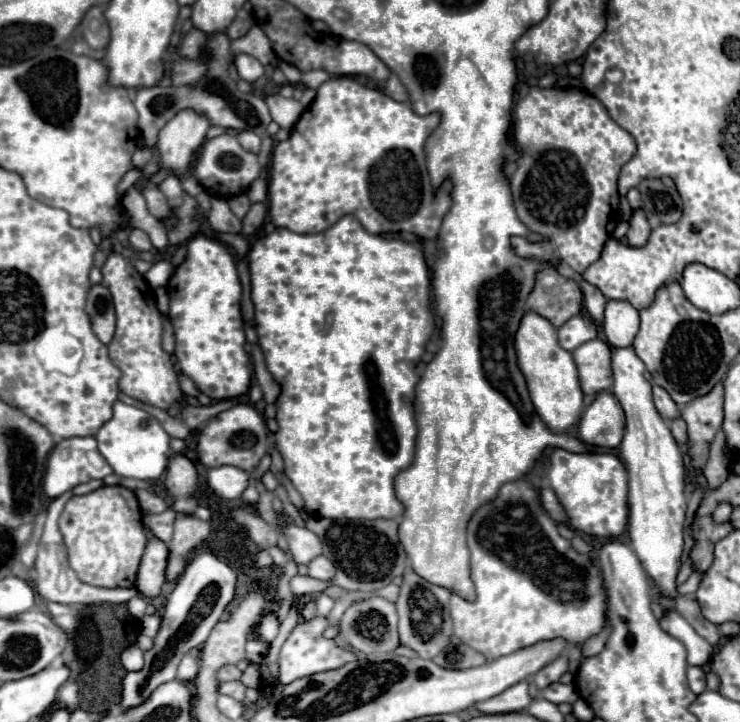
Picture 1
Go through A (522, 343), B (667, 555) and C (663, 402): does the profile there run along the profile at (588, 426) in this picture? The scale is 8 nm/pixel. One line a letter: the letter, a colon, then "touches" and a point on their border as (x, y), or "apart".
A: touches (580, 415)
B: touches (623, 413)
C: apart

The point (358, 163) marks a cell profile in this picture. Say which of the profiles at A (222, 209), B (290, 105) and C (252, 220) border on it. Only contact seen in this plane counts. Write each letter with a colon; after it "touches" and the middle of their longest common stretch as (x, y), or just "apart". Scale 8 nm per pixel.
A: apart
B: touches (297, 120)
C: touches (267, 211)

